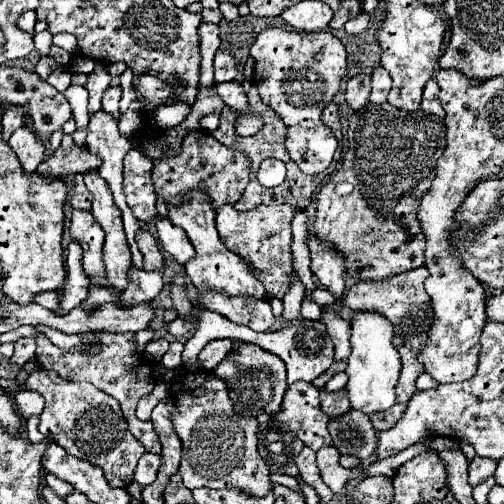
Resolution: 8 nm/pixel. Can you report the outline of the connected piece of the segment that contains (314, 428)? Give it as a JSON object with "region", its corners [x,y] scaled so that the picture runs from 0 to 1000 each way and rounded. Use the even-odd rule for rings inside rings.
{"region":[[[589,756],[573,764],[562,812],[546,823],[546,831],[565,835],[573,851],[621,895],[633,895],[645,883],[657,883],[657,867],[649,855],[649,823],[633,804],[633,772],[621,760]]]}

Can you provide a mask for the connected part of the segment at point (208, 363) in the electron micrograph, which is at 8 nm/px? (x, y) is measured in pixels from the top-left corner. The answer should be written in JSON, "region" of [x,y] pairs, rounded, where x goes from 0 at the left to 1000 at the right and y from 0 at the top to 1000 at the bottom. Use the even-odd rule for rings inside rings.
{"region":[[[458,673],[419,677],[395,700],[395,724],[407,732],[423,732],[423,728],[431,728],[431,720],[438,720],[446,712],[446,704],[454,696],[458,696]]]}

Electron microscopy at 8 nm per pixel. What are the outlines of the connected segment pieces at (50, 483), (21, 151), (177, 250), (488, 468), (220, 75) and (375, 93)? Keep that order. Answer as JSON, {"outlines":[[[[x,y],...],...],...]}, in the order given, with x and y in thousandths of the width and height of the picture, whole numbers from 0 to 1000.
{"outlines":[[[[93,938],[93,942],[89,942],[89,958],[93,958],[93,966],[101,966],[117,986],[133,986],[133,982],[145,974],[141,958],[121,954],[121,950],[117,950],[117,946],[109,946],[105,938]]],[[[38,252],[22,276],[18,276],[22,296],[34,304],[46,335],[54,343],[65,343],[77,323],[89,315],[89,288],[85,276],[77,276],[58,252]]],[[[312,431],[312,470],[323,486],[323,494],[343,506],[343,514],[359,526],[367,526],[383,506],[387,506],[387,494],[383,486],[375,482],[367,458],[351,446],[339,446],[339,438],[327,431]]],[[[942,903],[938,915],[931,919],[931,958],[946,962],[946,958],[962,954],[966,946],[974,946],[982,938],[982,927],[986,927],[982,911],[966,911],[966,907]]],[[[431,101],[427,109],[427,161],[442,165],[442,161],[462,161],[470,149],[470,125],[462,117],[462,109]]],[[[748,129],[736,145],[736,192],[732,192],[732,200],[740,208],[764,204],[772,177],[776,177],[776,153],[756,129]]]]}

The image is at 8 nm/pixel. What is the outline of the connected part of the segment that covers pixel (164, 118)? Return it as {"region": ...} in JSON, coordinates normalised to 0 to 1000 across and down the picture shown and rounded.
{"region":[[[339,204],[339,208],[315,208],[315,216],[308,216],[308,248],[315,256],[331,256],[331,252],[351,252],[371,224],[379,220],[379,212],[371,204]]]}

